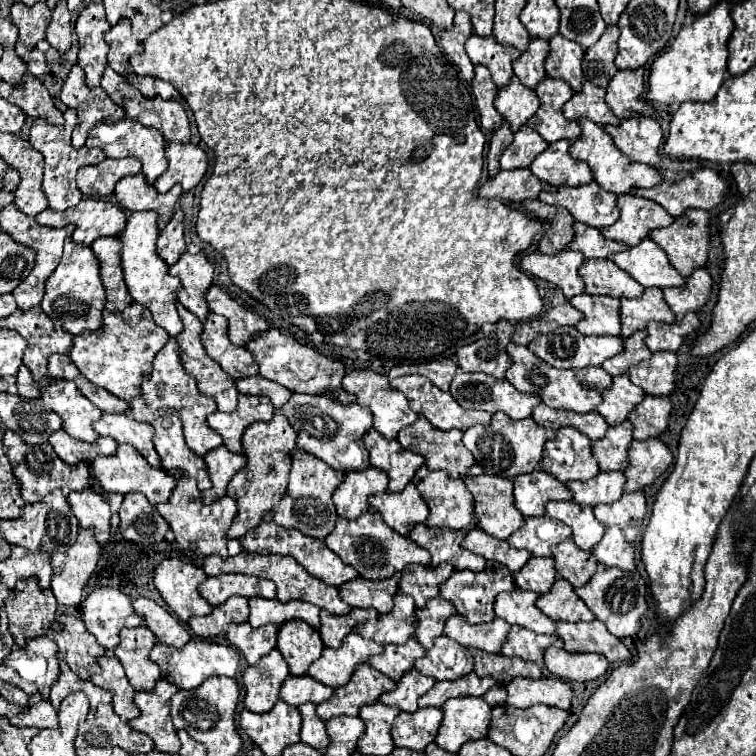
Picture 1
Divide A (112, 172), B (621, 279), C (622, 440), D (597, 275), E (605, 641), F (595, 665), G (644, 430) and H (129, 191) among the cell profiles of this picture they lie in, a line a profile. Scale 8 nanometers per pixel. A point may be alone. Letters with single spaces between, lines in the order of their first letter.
A
B D
C
E
F
G
H

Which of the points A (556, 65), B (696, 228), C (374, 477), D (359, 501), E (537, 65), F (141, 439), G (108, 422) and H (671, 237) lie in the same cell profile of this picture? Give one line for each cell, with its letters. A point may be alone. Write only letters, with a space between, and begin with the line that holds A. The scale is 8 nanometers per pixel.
A
B H
C D
E
F G

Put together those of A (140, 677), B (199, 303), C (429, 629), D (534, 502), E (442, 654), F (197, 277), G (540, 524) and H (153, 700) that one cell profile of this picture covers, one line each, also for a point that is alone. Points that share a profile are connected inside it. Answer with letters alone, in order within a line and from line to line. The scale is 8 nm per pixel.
A
B F
C
D
E
G
H

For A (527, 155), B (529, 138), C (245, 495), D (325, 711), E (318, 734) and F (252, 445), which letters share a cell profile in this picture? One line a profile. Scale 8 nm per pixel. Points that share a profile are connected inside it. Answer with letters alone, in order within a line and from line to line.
A B
C F
D
E

